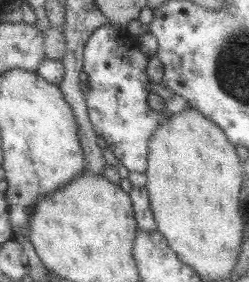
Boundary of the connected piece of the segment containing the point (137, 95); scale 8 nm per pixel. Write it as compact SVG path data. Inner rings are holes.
M102 25L90 33L89 39L85 42L82 51L82 71L87 77L88 91L84 93L85 108L89 122L95 136L102 137L107 144L107 148L119 163L130 171L145 173L146 158L147 158L147 143L155 129L161 122L167 121L171 115L183 111L183 108L191 108L186 99L178 99L171 89L165 87L161 82L153 83L147 77L147 62L148 56L141 53L138 48L138 40L132 35L127 35L127 32L115 25ZM149 92L156 93L165 102L165 108L158 112L149 108L147 104L147 95Z

